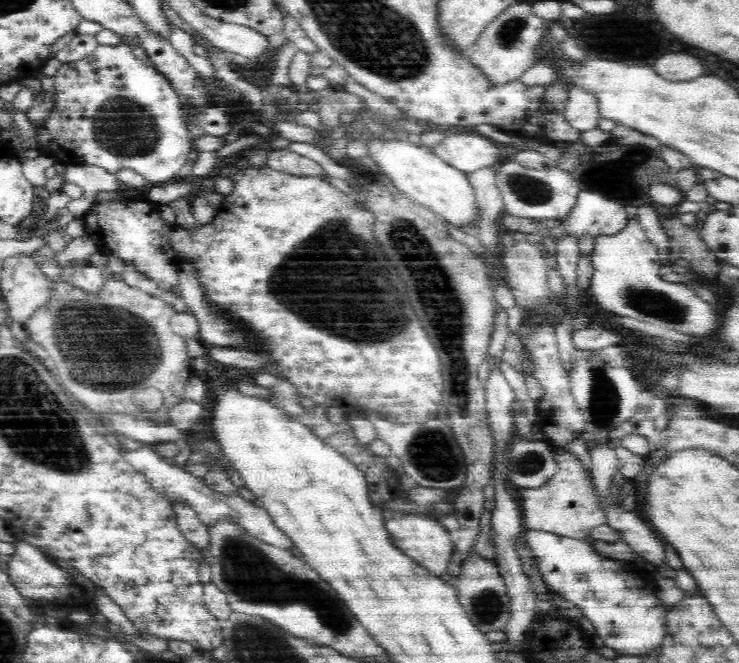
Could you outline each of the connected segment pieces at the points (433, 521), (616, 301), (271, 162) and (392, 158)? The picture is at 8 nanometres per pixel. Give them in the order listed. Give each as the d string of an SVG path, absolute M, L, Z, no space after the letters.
M395 513L391 519L385 521L385 528L396 548L399 548L404 554L408 554L420 566L428 568L434 576L440 576L440 574L447 572L446 568L448 568L450 558L454 553L454 545L449 531L446 530L445 526L438 523L436 518L420 513Z
M636 216L619 232L594 238L594 246L590 256L594 270L590 290L604 312L616 312L620 316L666 328L666 331L678 330L697 337L714 338L712 334L716 334L716 330L721 331L720 316L712 304L700 300L690 288L676 282L664 282L658 276L666 261L656 254L654 244L648 242Z
M288 148L272 151L267 156L267 166L272 170L290 173L296 176L318 176L325 178L325 171L317 162L298 155Z
M382 136L366 141L369 157L376 162L378 172L388 176L393 185L416 203L434 211L440 219L458 228L474 223L478 226L481 219L477 207L476 192L470 184L468 173L448 164L439 156L428 151L424 145L415 145L401 139L386 140Z

